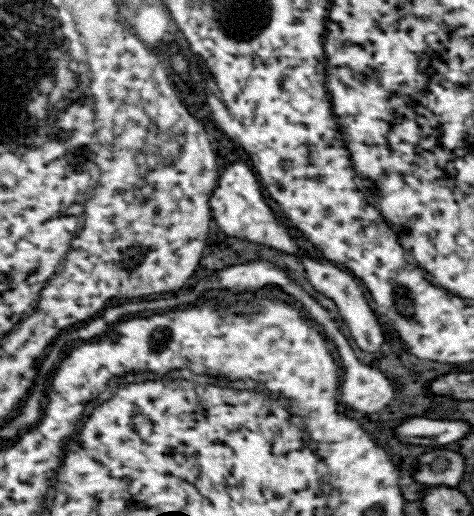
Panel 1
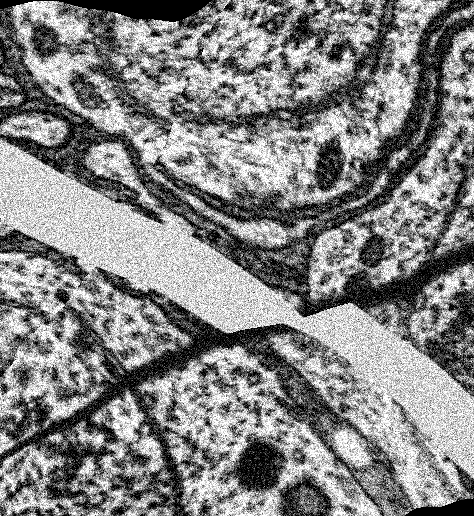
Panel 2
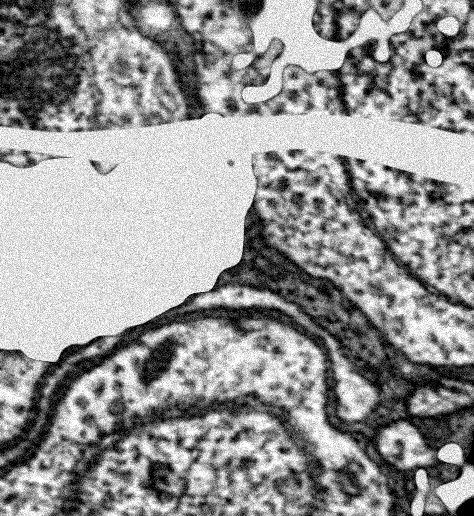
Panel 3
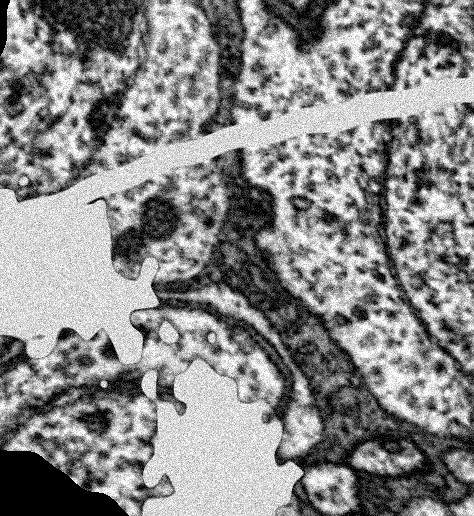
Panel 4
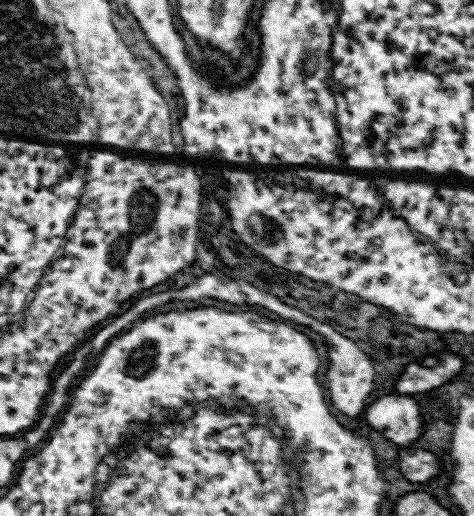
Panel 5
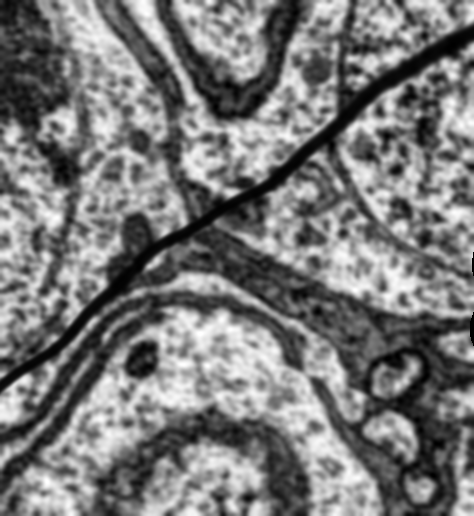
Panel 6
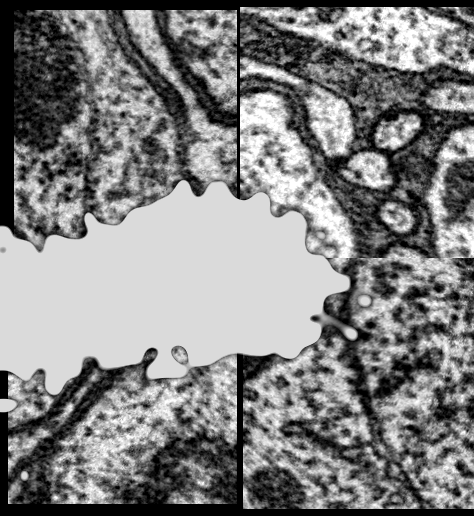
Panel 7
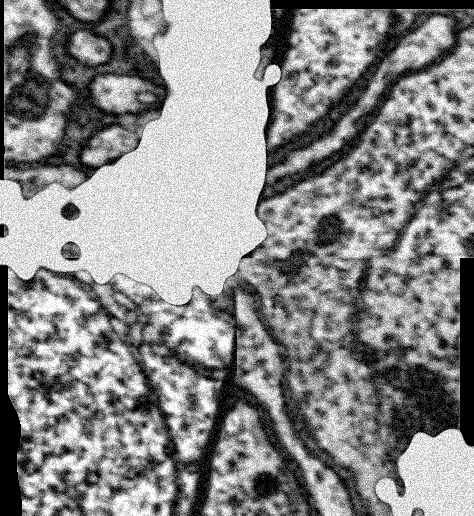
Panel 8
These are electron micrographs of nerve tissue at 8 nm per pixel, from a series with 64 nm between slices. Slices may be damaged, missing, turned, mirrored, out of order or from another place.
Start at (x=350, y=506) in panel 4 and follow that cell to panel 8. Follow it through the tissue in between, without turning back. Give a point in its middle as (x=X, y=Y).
(x=110, y=92)

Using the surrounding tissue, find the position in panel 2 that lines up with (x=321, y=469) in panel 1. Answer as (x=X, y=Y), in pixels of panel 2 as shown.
(x=116, y=95)

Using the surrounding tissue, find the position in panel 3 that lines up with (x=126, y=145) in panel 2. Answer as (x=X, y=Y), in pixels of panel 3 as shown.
(x=339, y=406)

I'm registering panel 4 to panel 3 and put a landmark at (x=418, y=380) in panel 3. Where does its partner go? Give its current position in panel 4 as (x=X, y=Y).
(x=380, y=436)

